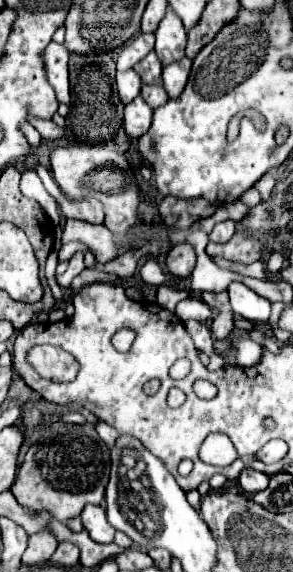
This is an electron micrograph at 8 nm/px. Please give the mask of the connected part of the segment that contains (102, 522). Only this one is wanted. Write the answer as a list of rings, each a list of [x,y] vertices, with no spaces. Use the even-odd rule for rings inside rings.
[[[88,504],[82,512],[82,524],[88,530],[90,538],[98,544],[110,544],[114,540],[114,526],[110,526],[110,522],[106,520],[106,512],[102,506],[94,506]]]

